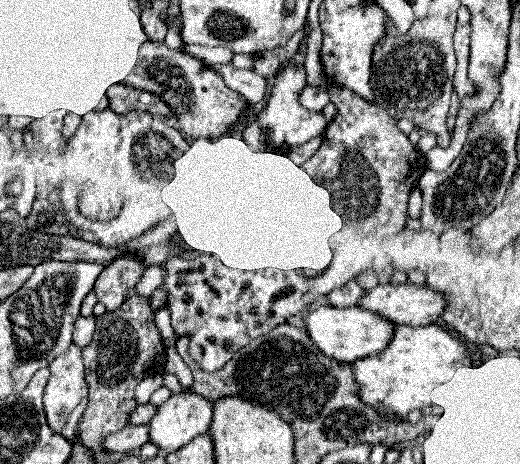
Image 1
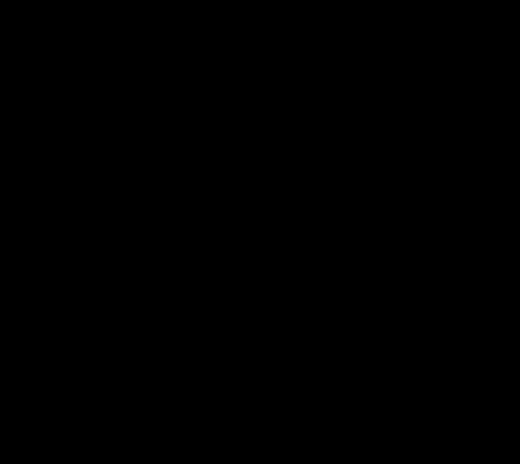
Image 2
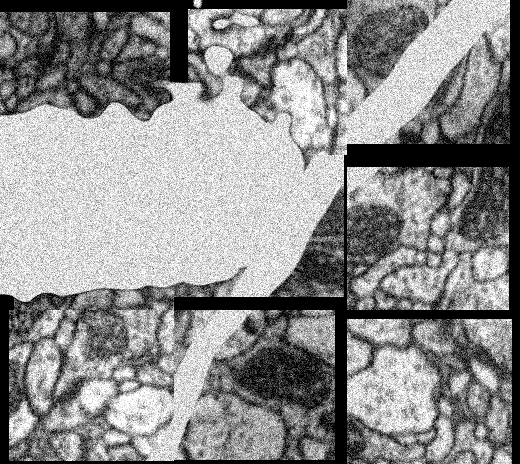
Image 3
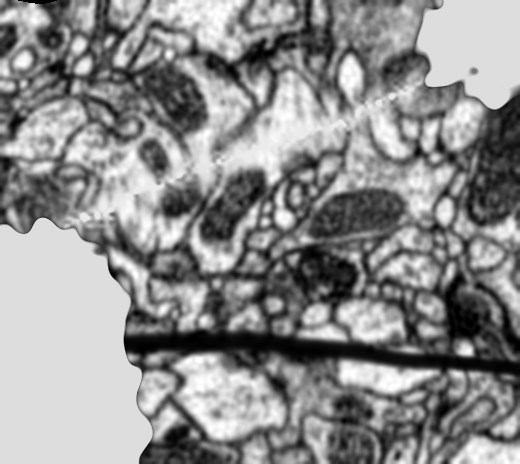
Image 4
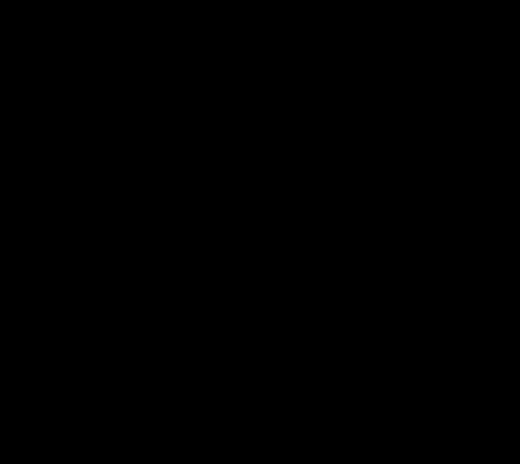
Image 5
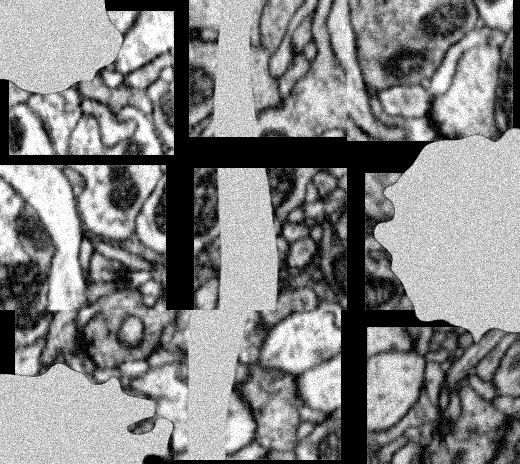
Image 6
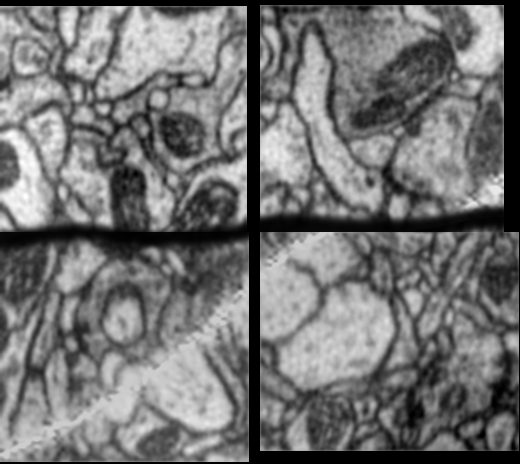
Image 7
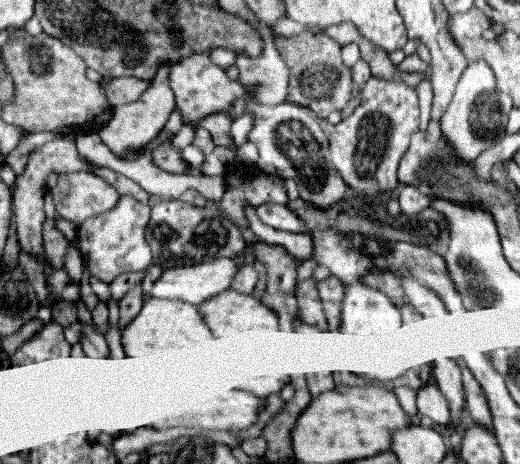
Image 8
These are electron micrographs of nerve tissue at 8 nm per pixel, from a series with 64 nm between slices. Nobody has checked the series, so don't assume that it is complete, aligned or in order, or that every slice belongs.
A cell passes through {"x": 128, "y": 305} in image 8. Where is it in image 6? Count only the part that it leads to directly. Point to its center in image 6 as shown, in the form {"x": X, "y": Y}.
{"x": 422, "y": 334}

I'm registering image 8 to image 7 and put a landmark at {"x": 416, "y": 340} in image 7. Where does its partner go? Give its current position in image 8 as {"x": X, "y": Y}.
{"x": 99, "y": 350}

